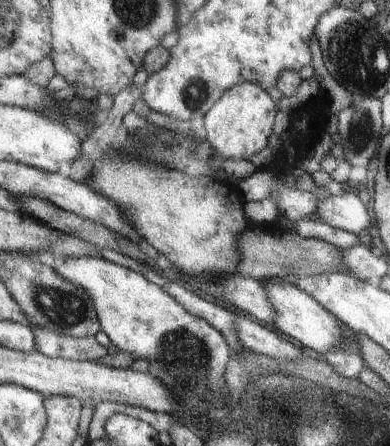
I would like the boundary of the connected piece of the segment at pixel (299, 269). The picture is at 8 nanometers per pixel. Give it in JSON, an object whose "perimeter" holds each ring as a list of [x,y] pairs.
{"perimeter":[[[250,227],[238,241],[238,249],[242,253],[242,261],[238,267],[238,275],[244,277],[258,277],[258,281],[266,281],[270,277],[280,277],[284,273],[296,273],[296,275],[320,275],[320,273],[344,273],[356,277],[356,273],[344,263],[344,251],[328,241],[320,239],[306,239],[298,233],[286,233],[282,239],[260,233],[256,227]]]}

